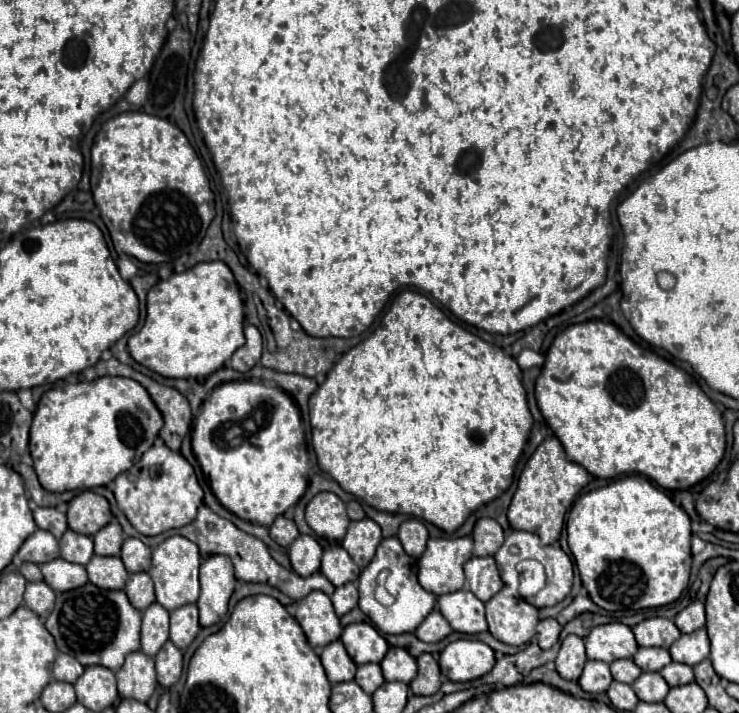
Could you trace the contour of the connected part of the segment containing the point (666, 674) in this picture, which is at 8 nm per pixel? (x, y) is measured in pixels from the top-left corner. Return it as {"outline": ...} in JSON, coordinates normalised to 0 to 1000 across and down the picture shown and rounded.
{"outline":[[[909,927],[907,933],[901,933],[901,938],[896,938],[893,944],[896,944],[896,950],[901,952],[901,958],[907,964],[936,958],[939,955],[936,935],[934,933],[926,933],[926,930],[915,930],[915,927]]]}

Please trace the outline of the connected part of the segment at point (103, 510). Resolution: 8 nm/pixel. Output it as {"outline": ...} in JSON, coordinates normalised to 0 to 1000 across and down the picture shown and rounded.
{"outline":[[[114,689],[103,694],[92,705],[92,739],[111,750],[127,750],[133,742],[138,742],[152,728],[149,705],[143,697]]]}

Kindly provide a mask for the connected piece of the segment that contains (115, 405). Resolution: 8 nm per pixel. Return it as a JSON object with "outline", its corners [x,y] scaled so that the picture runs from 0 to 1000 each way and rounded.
{"outline":[[[143,526],[127,534],[89,537],[84,546],[68,546],[57,554],[41,599],[41,638],[46,644],[46,658],[60,686],[73,691],[124,686],[146,680],[149,675],[154,675],[157,666],[173,661],[181,649],[187,649],[192,635],[198,635],[198,630],[208,624],[217,602],[219,579],[214,579],[206,557],[181,532]]]}

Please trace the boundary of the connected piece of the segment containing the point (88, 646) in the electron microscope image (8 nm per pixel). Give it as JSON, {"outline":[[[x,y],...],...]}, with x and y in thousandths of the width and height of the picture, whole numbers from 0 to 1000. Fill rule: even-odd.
{"outline":[[[124,818],[78,832],[76,851],[62,868],[62,882],[76,896],[78,913],[100,919],[114,935],[138,933],[160,941],[168,921],[189,910],[189,857],[176,849],[168,829],[143,829]]]}

